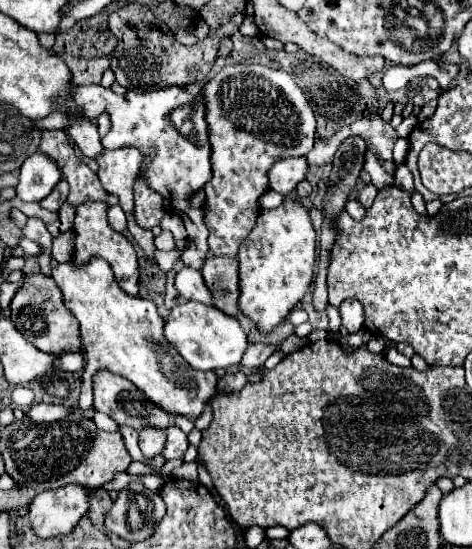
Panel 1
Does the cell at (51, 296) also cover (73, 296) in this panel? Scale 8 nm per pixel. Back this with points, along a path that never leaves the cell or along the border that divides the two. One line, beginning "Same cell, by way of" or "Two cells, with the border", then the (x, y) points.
Two cells, with the border (51, 276), (56, 281), (58, 288), (62, 291), (64, 306), (76, 317), (76, 320), (78, 320), (79, 322), (82, 352)

